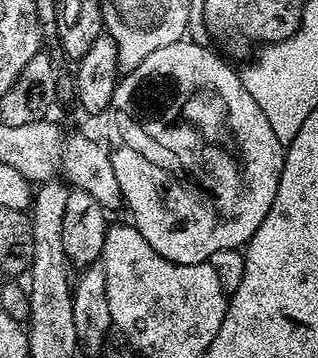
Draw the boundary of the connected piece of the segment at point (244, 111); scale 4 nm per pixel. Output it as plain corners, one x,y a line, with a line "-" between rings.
181,40
174,44
166,44
166,48
158,48
158,52
150,52
138,68
127,71
117,81
116,91
112,97
110,115
112,114
112,142
116,147
111,147
112,163
114,164
114,176
118,176
118,188
123,205
128,206
128,210
133,214
134,225
138,232
166,260
174,264
198,264
212,259
214,252
222,252
222,248
247,247
249,240
258,232
258,224
266,220
266,212
274,204
274,192
278,192
278,180
282,176
284,167
285,143
274,136
274,128
270,128
270,120
266,120
262,108
254,104
254,96
246,92
242,84
237,67
232,67
230,63
223,62
214,51
208,46
203,46
200,42
188,42

